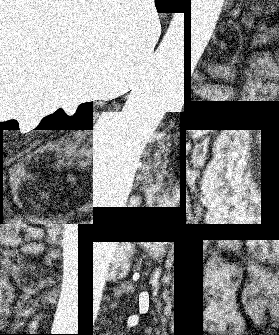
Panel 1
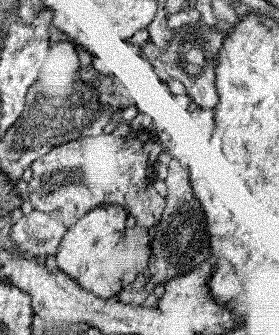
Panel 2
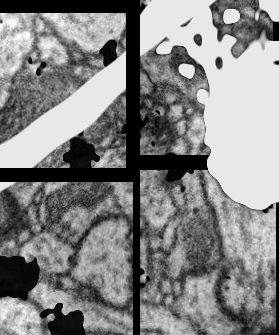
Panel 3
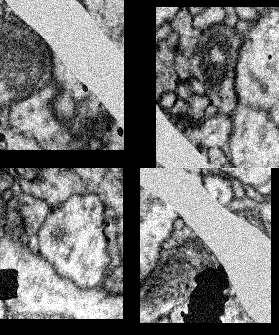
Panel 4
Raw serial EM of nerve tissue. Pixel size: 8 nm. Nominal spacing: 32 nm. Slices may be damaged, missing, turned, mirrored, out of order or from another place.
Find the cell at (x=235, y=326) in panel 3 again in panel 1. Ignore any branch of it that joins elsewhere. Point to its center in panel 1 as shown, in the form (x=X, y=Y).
(x=222, y=276)

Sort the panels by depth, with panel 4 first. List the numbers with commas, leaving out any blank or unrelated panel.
4, 2, 3, 1

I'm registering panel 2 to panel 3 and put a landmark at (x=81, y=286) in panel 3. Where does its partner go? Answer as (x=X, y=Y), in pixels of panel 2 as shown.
(x=67, y=273)

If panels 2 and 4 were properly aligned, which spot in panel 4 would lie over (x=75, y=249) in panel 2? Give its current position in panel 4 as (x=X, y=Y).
(x=58, y=235)

